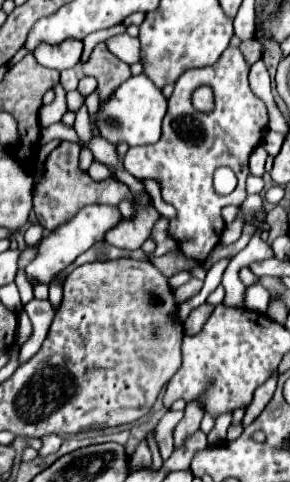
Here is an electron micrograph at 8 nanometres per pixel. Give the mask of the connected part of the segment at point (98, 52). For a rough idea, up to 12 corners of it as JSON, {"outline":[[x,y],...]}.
{"outline":[[105,42],[93,54],[101,100],[131,76],[129,64],[111,56]]}

